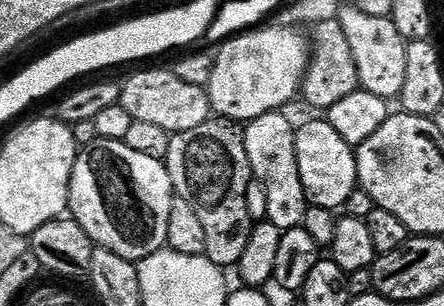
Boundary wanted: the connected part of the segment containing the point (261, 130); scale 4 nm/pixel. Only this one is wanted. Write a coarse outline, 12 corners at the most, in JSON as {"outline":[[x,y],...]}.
{"outline":[[282,110],[242,132],[254,178],[269,197],[266,222],[300,226],[309,206]]}

